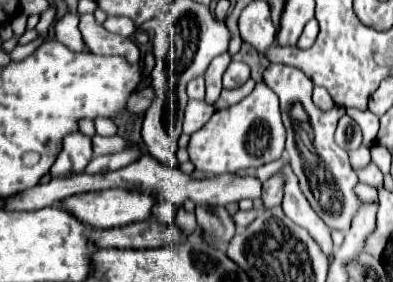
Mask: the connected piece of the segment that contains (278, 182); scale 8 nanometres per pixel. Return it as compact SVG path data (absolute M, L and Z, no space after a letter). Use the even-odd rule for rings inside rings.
M277 173L263 183L263 195L261 195L263 209L271 209L275 205L281 205L281 197L283 197L283 179Z

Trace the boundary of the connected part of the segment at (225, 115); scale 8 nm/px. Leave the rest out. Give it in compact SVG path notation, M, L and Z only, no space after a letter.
M257 83L249 97L241 99L239 103L227 109L217 109L213 117L191 135L187 151L191 161L195 163L195 169L221 175L277 161L283 149L285 127L281 123L279 99L265 83Z

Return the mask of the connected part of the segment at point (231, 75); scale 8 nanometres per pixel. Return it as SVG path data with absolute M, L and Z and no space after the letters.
M231 61L231 65L227 67L225 75L223 75L223 89L235 89L235 87L241 87L247 79L249 79L249 65L245 63L237 63L237 61Z

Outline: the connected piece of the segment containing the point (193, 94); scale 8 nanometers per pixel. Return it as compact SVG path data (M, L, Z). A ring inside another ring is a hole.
M197 77L197 79L193 79L189 83L187 95L189 95L189 99L205 99L205 83L203 83L203 77Z

